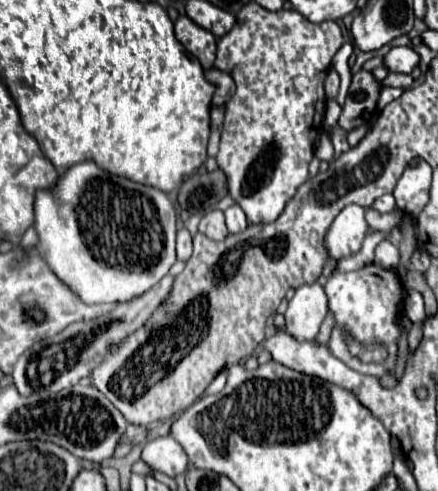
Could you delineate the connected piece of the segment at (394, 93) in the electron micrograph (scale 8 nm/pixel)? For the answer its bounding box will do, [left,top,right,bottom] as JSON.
[378,88,404,110]

